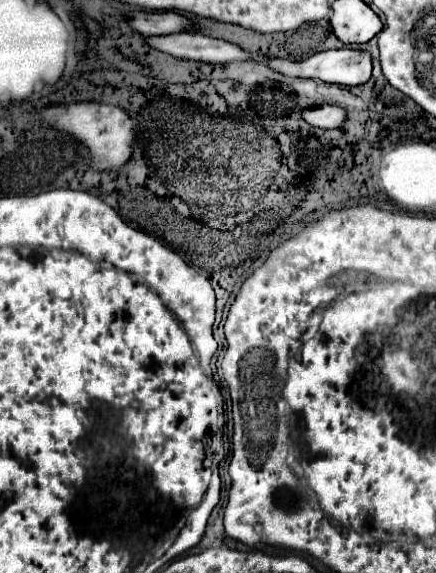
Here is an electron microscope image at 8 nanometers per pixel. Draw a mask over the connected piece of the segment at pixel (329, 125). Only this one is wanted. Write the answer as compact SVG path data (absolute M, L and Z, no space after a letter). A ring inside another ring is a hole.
M324 105L324 107L312 107L312 109L306 109L302 113L304 121L314 125L314 127L320 127L320 129L338 129L342 127L342 123L346 121L346 109L338 107L338 105Z

